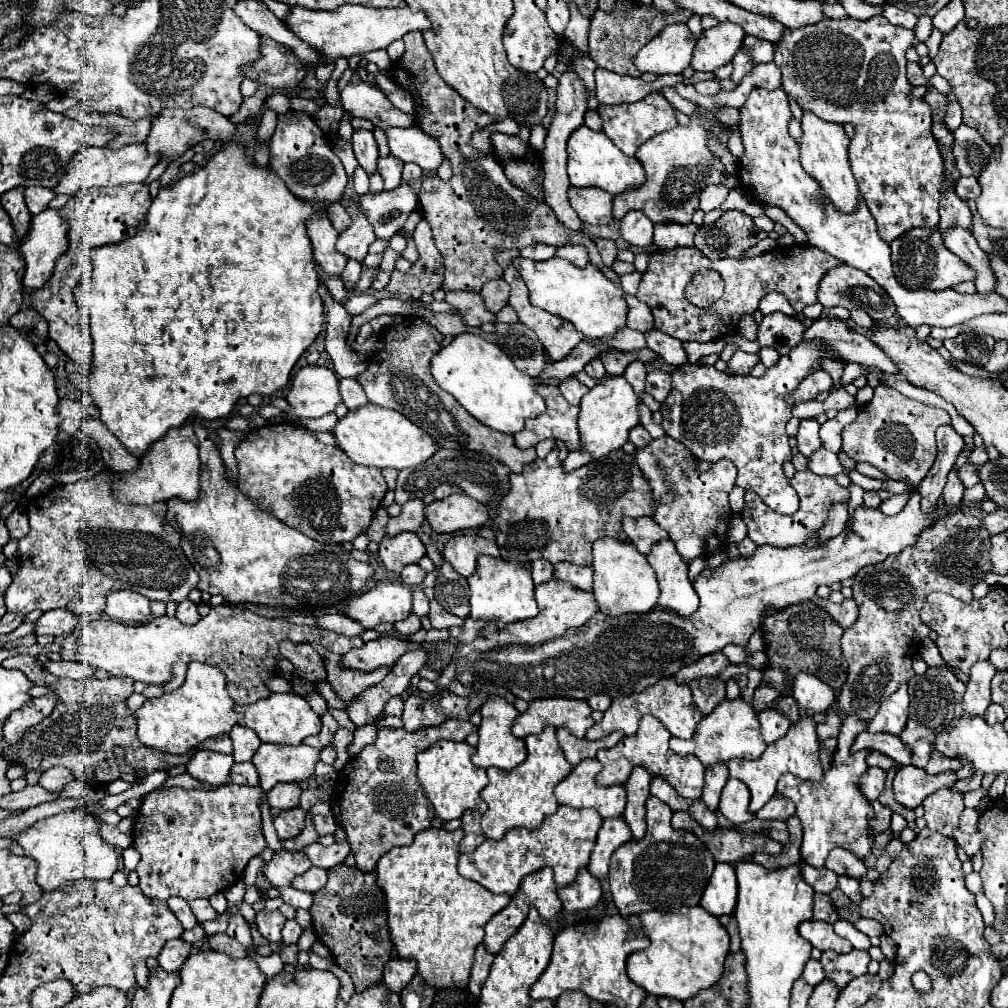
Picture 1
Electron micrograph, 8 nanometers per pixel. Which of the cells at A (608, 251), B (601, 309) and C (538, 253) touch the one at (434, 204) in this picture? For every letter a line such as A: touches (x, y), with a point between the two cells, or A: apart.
A: touches (600, 256)
B: touches (597, 267)
C: touches (539, 243)

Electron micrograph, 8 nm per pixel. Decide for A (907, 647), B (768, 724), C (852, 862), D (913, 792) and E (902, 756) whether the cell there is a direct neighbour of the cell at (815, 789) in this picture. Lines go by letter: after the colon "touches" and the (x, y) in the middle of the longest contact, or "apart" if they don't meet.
A: touches (857, 718)
B: apart
C: touches (828, 856)
D: apart
E: touches (853, 741)

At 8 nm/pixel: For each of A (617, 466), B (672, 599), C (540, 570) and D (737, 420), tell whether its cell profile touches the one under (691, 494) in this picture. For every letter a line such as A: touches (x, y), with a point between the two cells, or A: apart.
A: touches (648, 483)
B: touches (677, 551)
C: apart
D: touches (681, 443)

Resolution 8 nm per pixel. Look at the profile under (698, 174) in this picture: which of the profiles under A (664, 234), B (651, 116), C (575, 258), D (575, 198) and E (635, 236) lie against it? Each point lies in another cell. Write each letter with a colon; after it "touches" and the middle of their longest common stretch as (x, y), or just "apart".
A: touches (673, 222)
B: touches (654, 135)
C: apart
D: touches (612, 207)
E: touches (642, 213)

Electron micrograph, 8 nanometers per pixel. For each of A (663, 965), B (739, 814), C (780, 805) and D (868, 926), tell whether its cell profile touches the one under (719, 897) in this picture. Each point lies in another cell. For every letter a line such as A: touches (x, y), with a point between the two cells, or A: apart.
A: touches (707, 911)
B: apart
C: apart
D: apart

